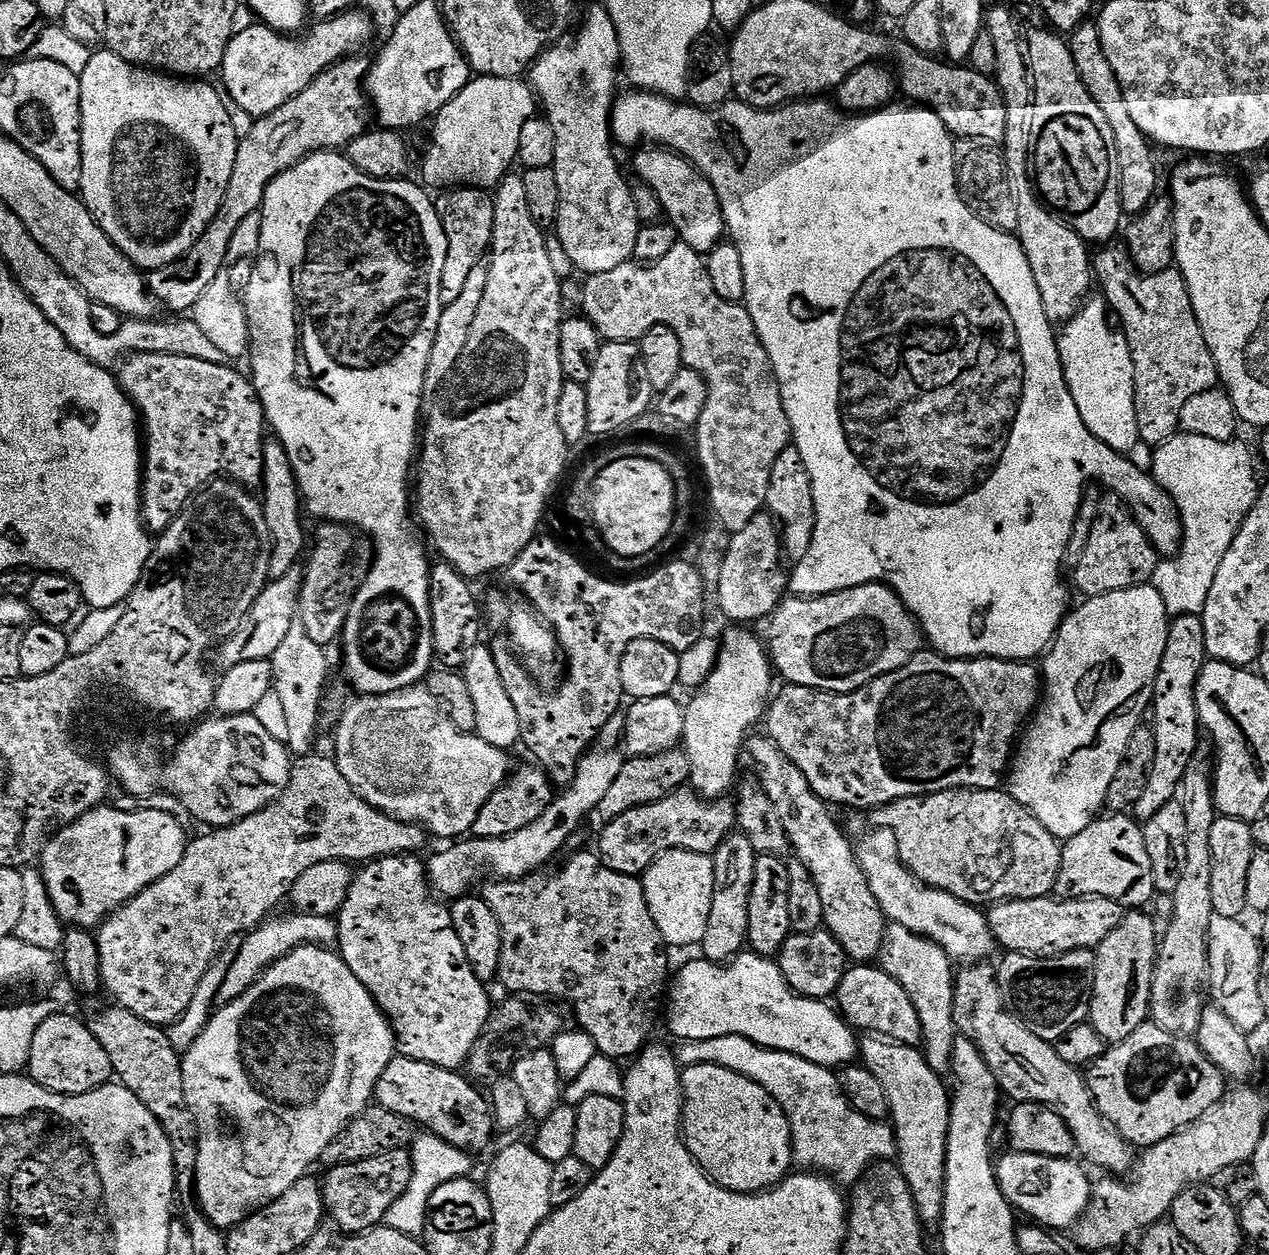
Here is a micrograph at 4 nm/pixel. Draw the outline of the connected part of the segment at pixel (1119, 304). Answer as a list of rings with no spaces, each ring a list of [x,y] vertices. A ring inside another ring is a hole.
[[[1116,246],[1101,247],[1097,251],[1100,253],[1092,256],[1094,280],[1098,288],[1104,291],[1103,299],[1114,313],[1130,346],[1130,358],[1134,362],[1138,434],[1145,445],[1148,443],[1152,444],[1151,446],[1159,446],[1177,435],[1180,427],[1180,411],[1186,402],[1204,391],[1215,389],[1220,384],[1218,366],[1214,362],[1214,354],[1210,354],[1210,346],[1206,346],[1206,338],[1202,338],[1202,326],[1198,326],[1198,318],[1190,302],[1190,290],[1186,286],[1184,275],[1175,267],[1170,267],[1162,273],[1144,275],[1129,259],[1127,248],[1112,247]]]

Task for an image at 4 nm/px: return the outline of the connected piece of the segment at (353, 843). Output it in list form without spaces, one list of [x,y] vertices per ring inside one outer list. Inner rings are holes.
[[[318,755],[301,756],[293,763],[290,782],[286,786],[286,790],[277,798],[275,804],[267,804],[262,810],[242,818],[236,824],[225,828],[212,828],[205,831],[208,833],[198,837],[197,840],[195,837],[184,851],[182,862],[178,862],[178,866],[174,866],[174,870],[170,870],[170,874],[158,878],[158,882],[154,882],[149,888],[142,890],[133,900],[126,901],[118,911],[112,913],[100,925],[98,939],[100,942],[102,988],[105,993],[108,991],[116,999],[113,1001],[119,1007],[130,1010],[130,1014],[138,1014],[138,1018],[151,1024],[167,1026],[174,1023],[179,1016],[186,1014],[186,1006],[190,1006],[190,1001],[194,998],[194,990],[198,990],[198,982],[202,982],[202,974],[206,974],[206,970],[210,970],[214,958],[226,946],[226,942],[230,942],[230,938],[251,932],[252,929],[269,919],[279,909],[276,907],[279,906],[280,899],[283,896],[285,899],[291,893],[294,882],[298,882],[298,878],[302,878],[302,874],[306,874],[306,870],[310,870],[310,866],[318,866],[318,862],[326,862],[327,860],[371,862],[380,859],[381,856],[407,856],[421,851],[419,848],[424,844],[425,829],[418,824],[408,824],[404,820],[396,820],[395,817],[388,816],[387,813],[380,812],[379,809],[367,804],[352,789],[350,782],[346,782],[346,778],[342,778],[342,770],[338,770],[335,759],[328,757],[327,760],[326,757]]]

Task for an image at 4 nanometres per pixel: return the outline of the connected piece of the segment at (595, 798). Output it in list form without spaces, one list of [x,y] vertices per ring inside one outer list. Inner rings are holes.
[[[618,714],[602,726],[595,745],[585,752],[584,757],[576,764],[576,777],[564,792],[555,797],[550,806],[530,826],[518,830],[518,834],[506,834],[506,838],[464,838],[452,842],[449,848],[427,857],[426,871],[428,882],[441,897],[459,898],[469,895],[476,880],[485,878],[497,880],[520,880],[523,876],[531,876],[533,872],[541,871],[560,851],[568,848],[568,840],[575,832],[581,831],[584,819],[599,809],[602,798],[606,798],[610,786],[622,774],[626,756],[620,747],[624,739],[625,717]],[[484,876],[484,877],[483,877]],[[441,892],[441,893],[440,893]],[[444,895],[444,896],[443,896]]]

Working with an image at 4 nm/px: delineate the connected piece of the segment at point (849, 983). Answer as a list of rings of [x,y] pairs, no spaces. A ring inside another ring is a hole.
[[[879,966],[849,967],[838,986],[834,1004],[853,1029],[861,1033],[875,1034],[911,1048],[917,1047],[924,1039],[922,1022],[918,1022],[918,1010],[914,1010],[910,994],[906,994],[906,990],[902,990],[902,986],[898,986],[898,982],[894,982],[894,978]]]

